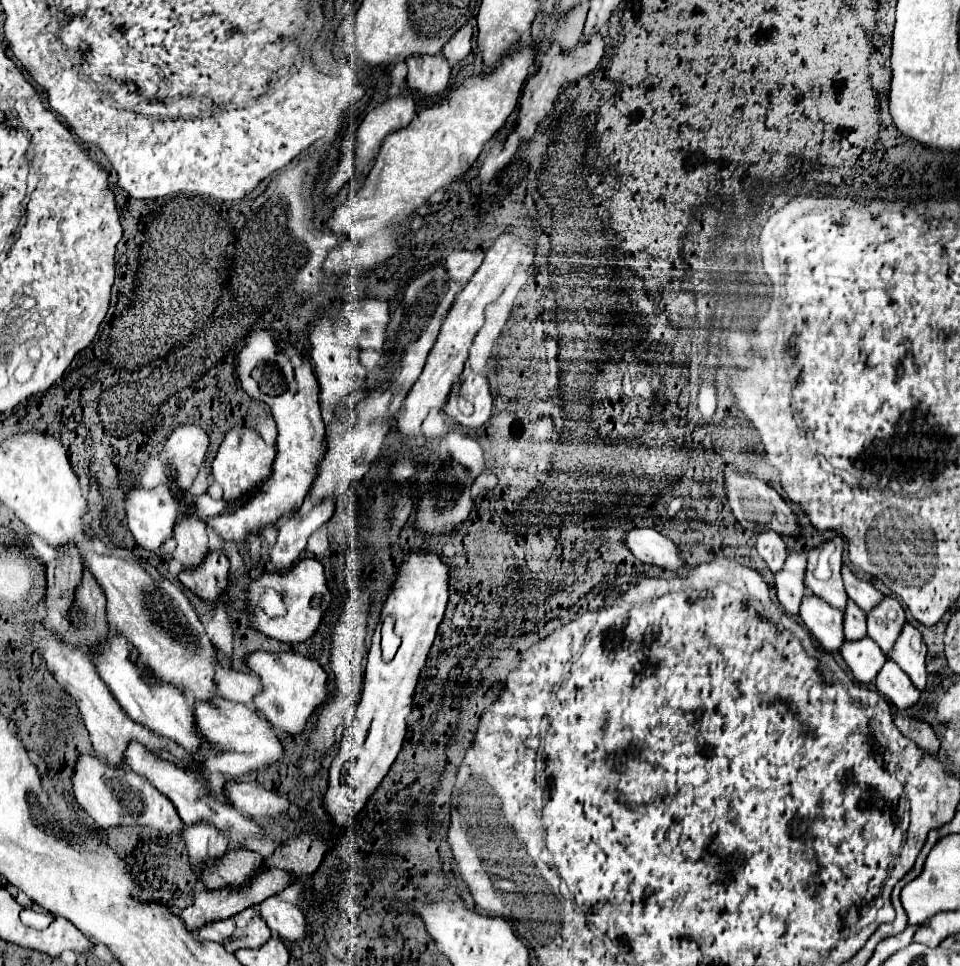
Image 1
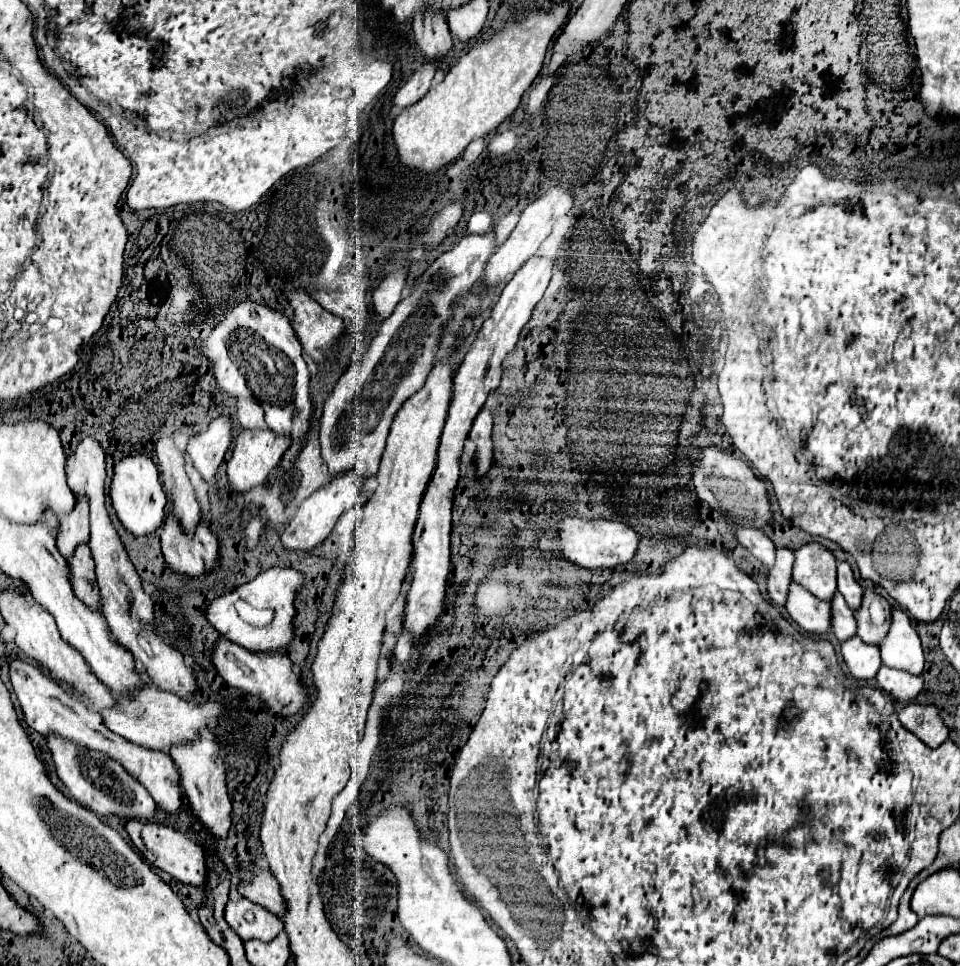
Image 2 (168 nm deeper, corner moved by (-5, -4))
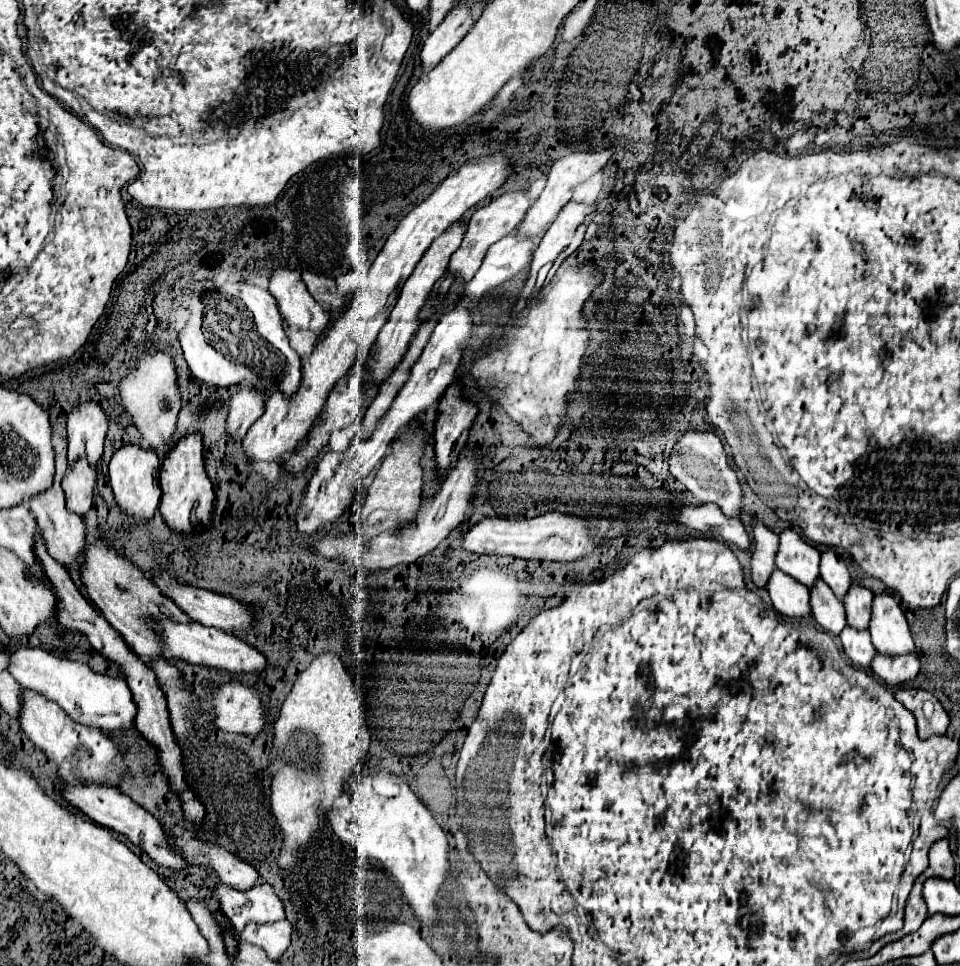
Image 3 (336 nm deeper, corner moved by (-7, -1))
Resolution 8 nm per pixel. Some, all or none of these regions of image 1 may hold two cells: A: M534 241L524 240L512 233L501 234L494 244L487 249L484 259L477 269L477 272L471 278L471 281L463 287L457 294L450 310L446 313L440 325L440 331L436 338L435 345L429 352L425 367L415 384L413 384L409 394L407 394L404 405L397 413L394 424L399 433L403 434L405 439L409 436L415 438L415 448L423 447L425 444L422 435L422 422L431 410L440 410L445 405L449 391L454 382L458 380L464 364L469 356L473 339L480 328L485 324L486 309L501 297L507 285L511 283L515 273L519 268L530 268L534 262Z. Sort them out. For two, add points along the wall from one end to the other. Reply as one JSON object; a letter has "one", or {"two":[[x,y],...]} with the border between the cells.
{"A":"one"}

